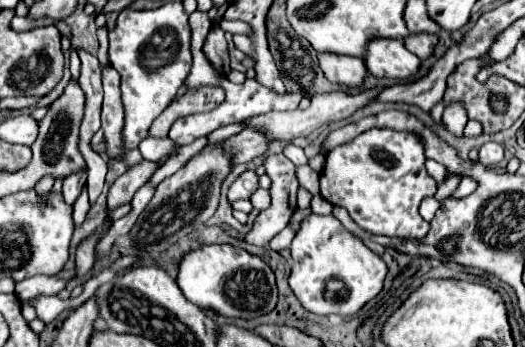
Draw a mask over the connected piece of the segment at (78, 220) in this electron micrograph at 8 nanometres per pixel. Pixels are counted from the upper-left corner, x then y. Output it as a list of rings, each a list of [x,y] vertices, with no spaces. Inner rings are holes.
[[[87,185],[83,186],[82,192],[73,207],[73,221],[75,228],[80,227],[90,209]]]

